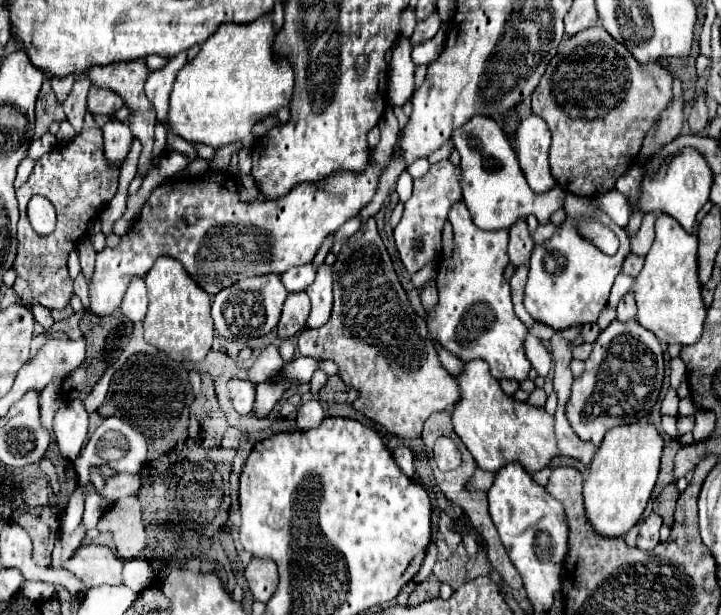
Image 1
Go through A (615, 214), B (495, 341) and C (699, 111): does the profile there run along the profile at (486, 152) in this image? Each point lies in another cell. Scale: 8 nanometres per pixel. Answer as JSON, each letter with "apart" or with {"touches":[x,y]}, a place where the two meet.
{"A":"apart","B":{"touches":[474,222]},"C":"apart"}

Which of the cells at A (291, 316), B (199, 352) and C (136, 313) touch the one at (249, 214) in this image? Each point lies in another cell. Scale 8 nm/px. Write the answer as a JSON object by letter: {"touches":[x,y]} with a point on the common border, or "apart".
{"A":"apart","B":{"touches":[184,269]},"C":{"touches":[127,287]}}

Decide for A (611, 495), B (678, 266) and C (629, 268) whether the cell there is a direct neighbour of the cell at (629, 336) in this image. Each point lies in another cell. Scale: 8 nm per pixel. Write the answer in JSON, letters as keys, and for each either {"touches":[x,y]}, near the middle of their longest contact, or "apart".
{"A":{"touches":[615,427]},"B":{"touches":[650,331]},"C":"apart"}

